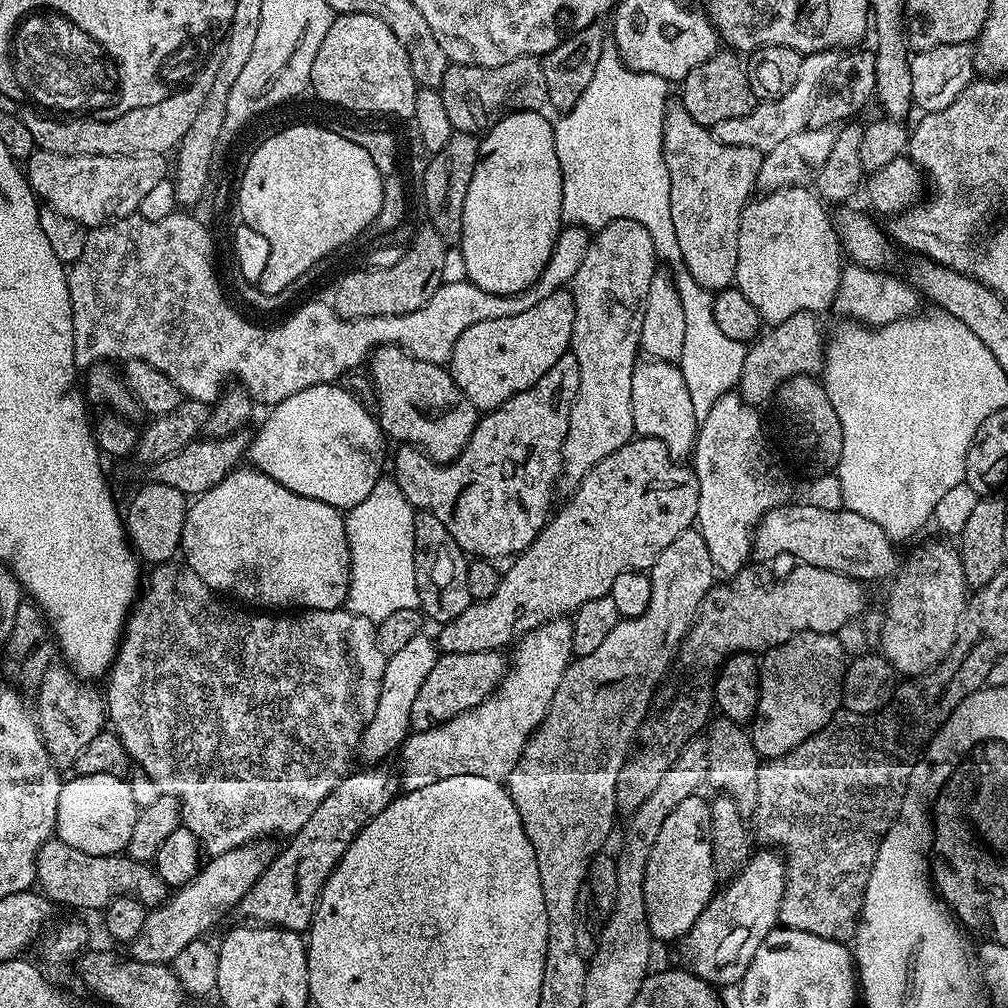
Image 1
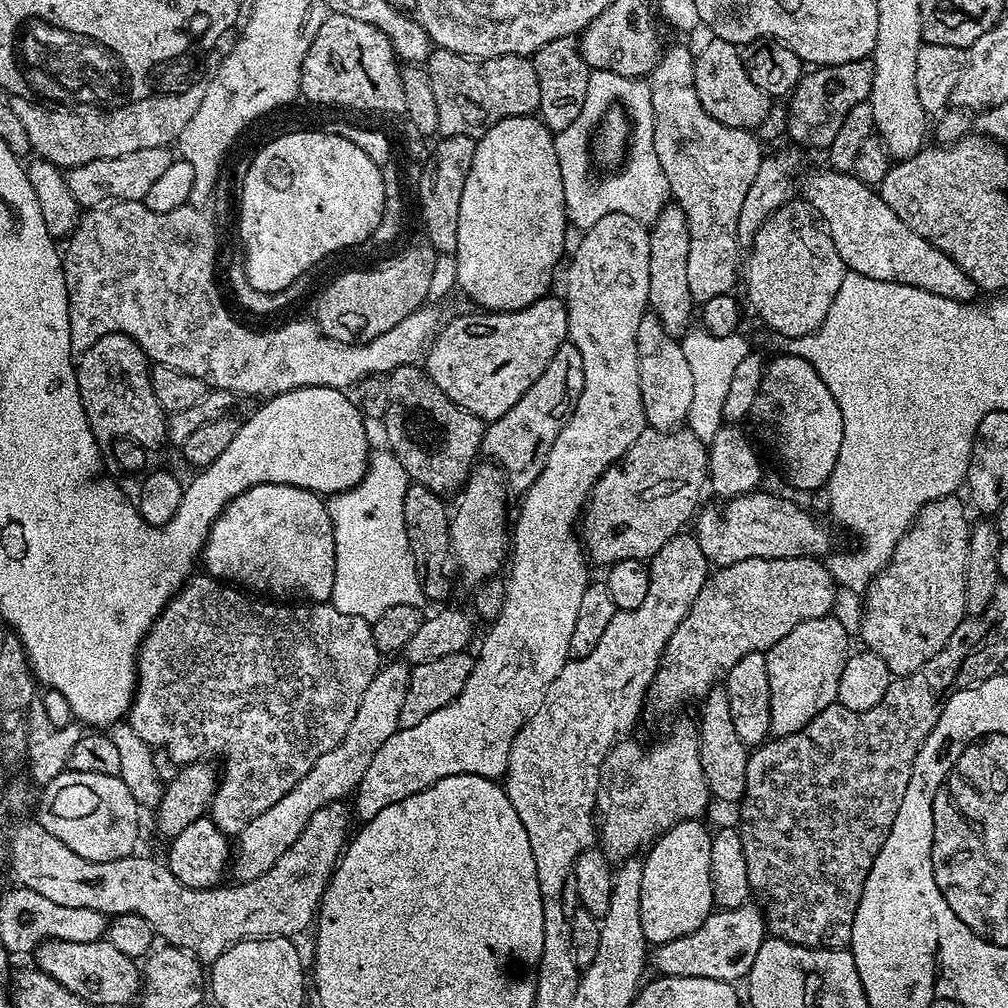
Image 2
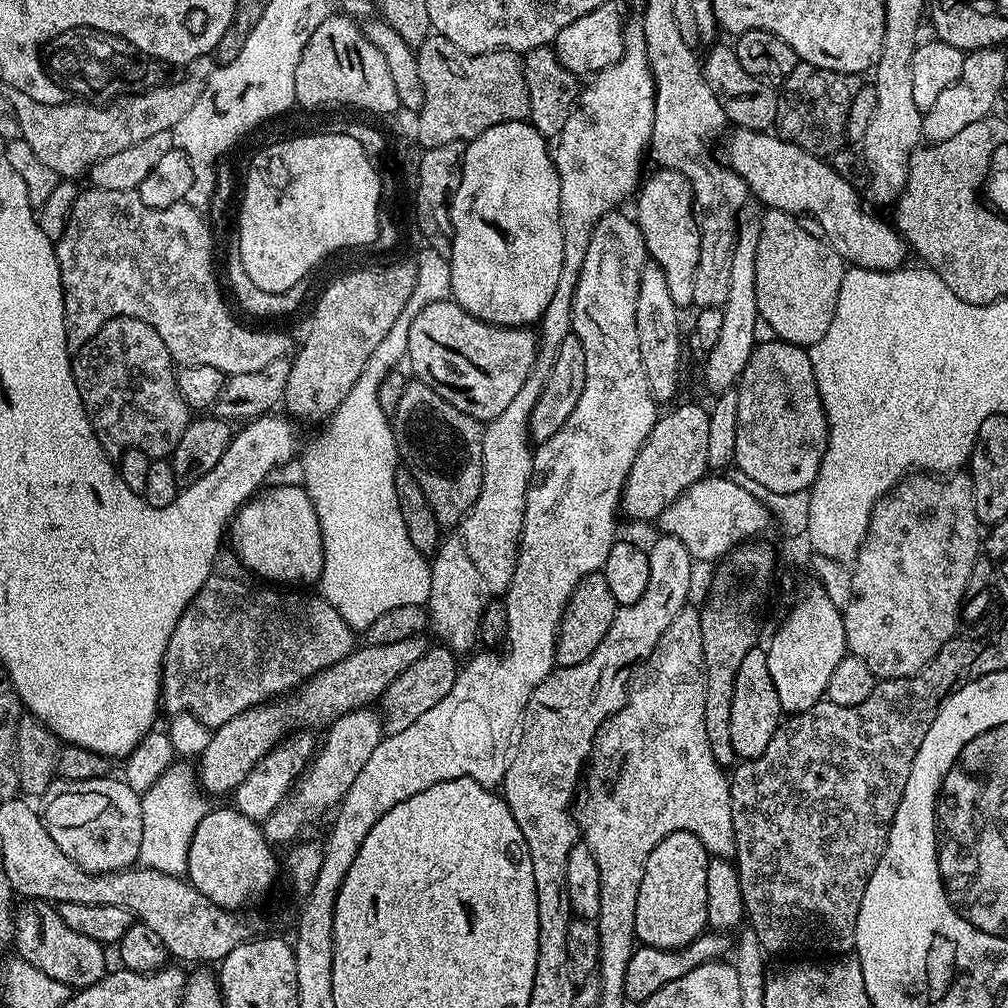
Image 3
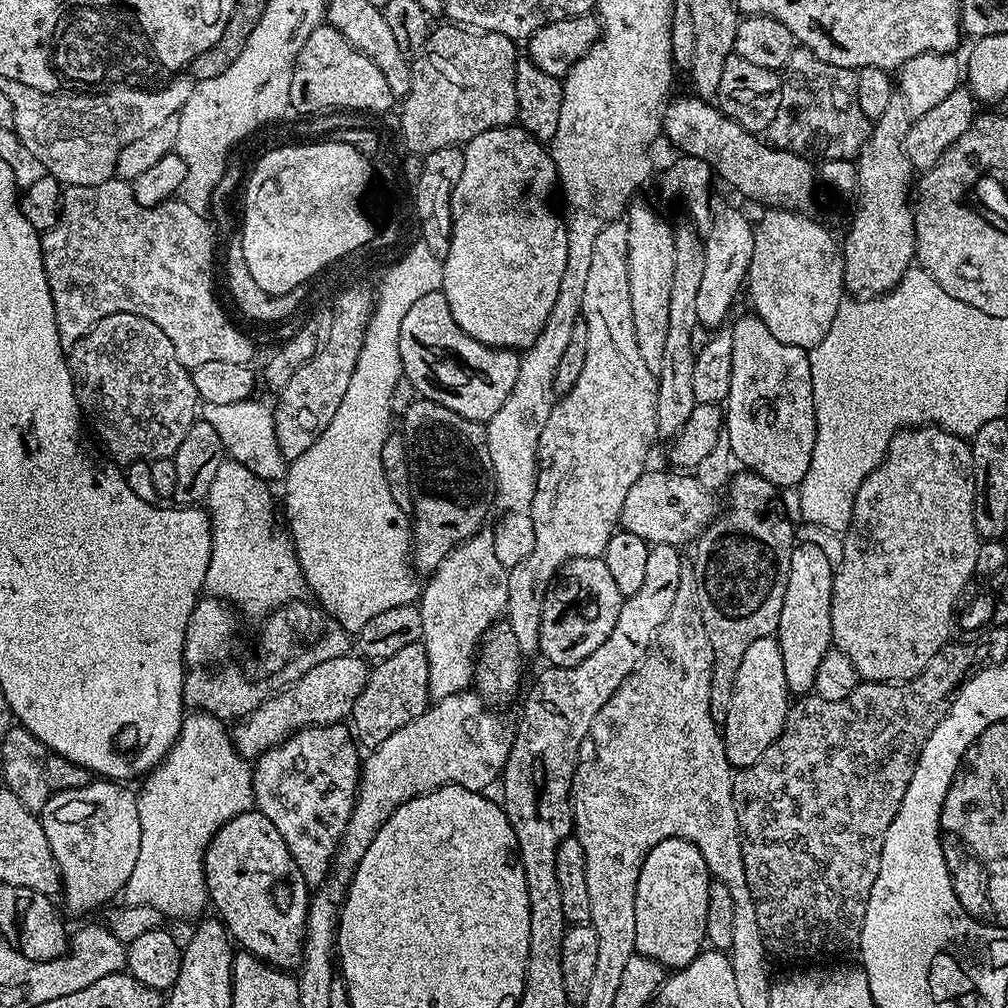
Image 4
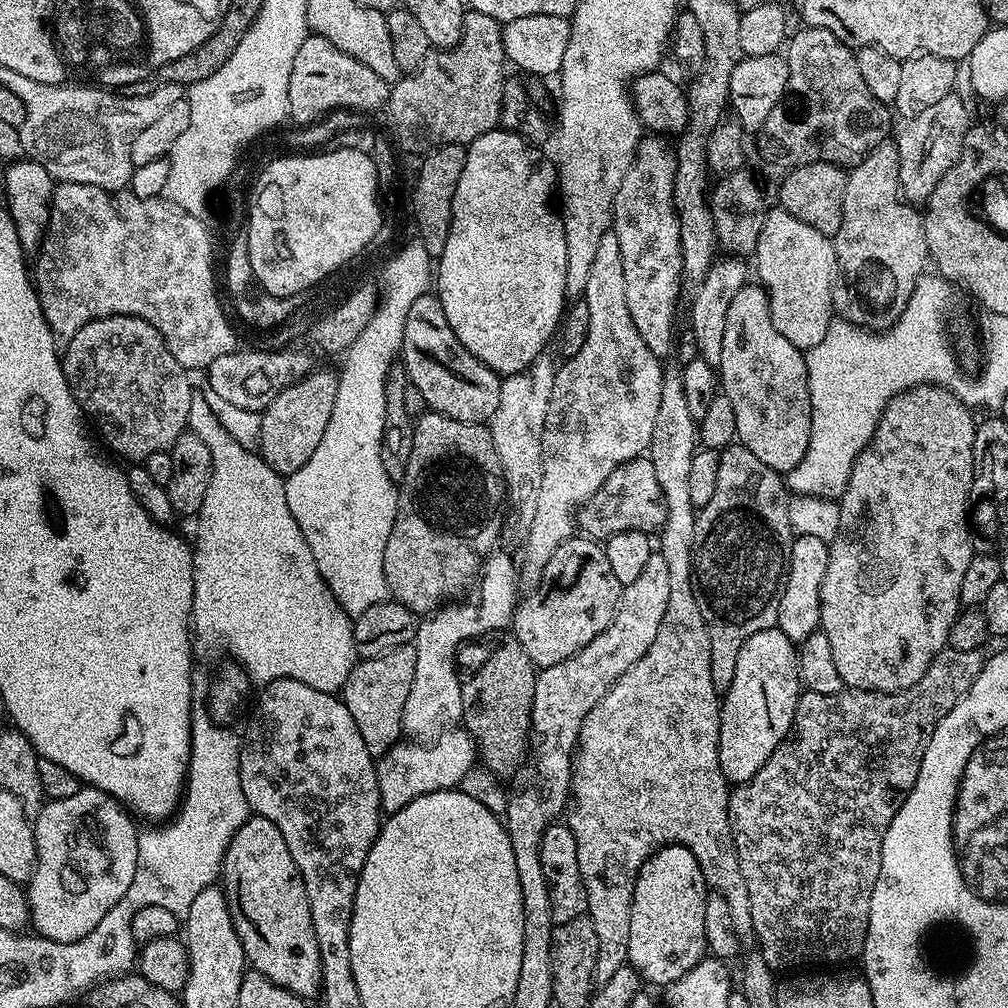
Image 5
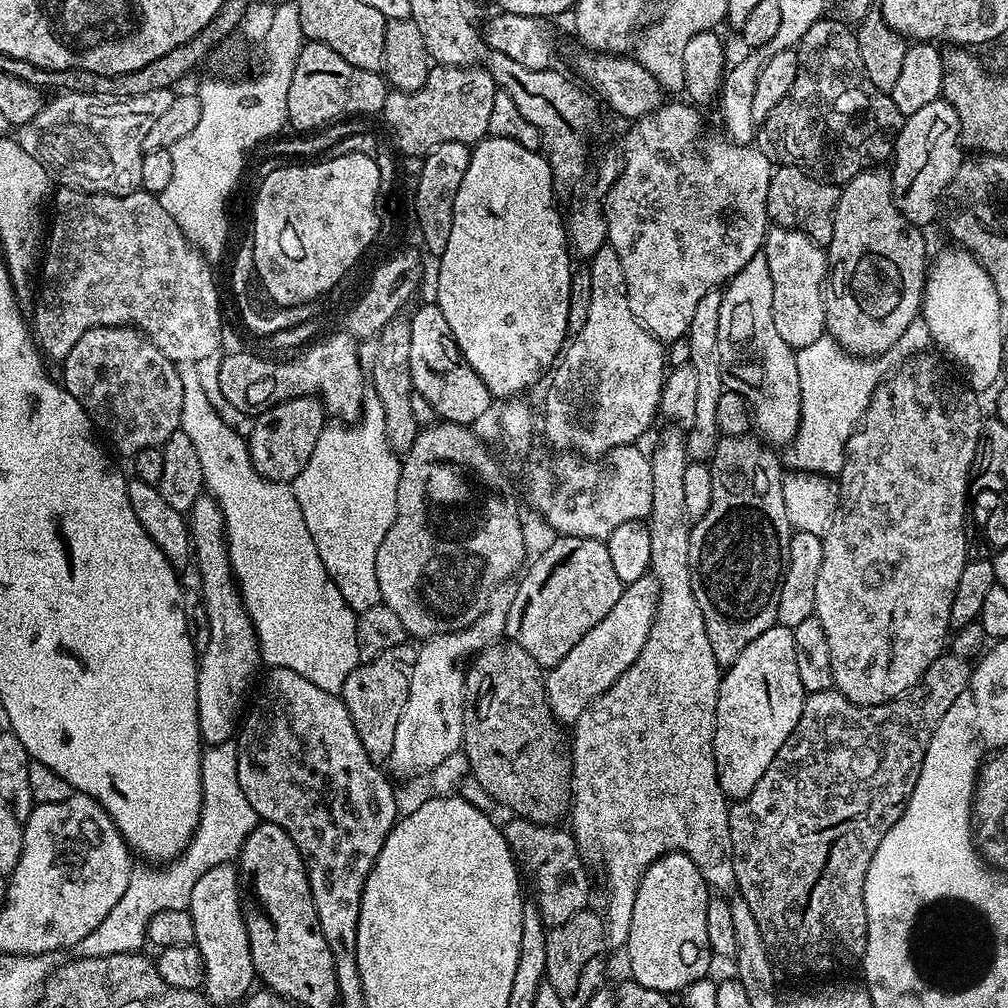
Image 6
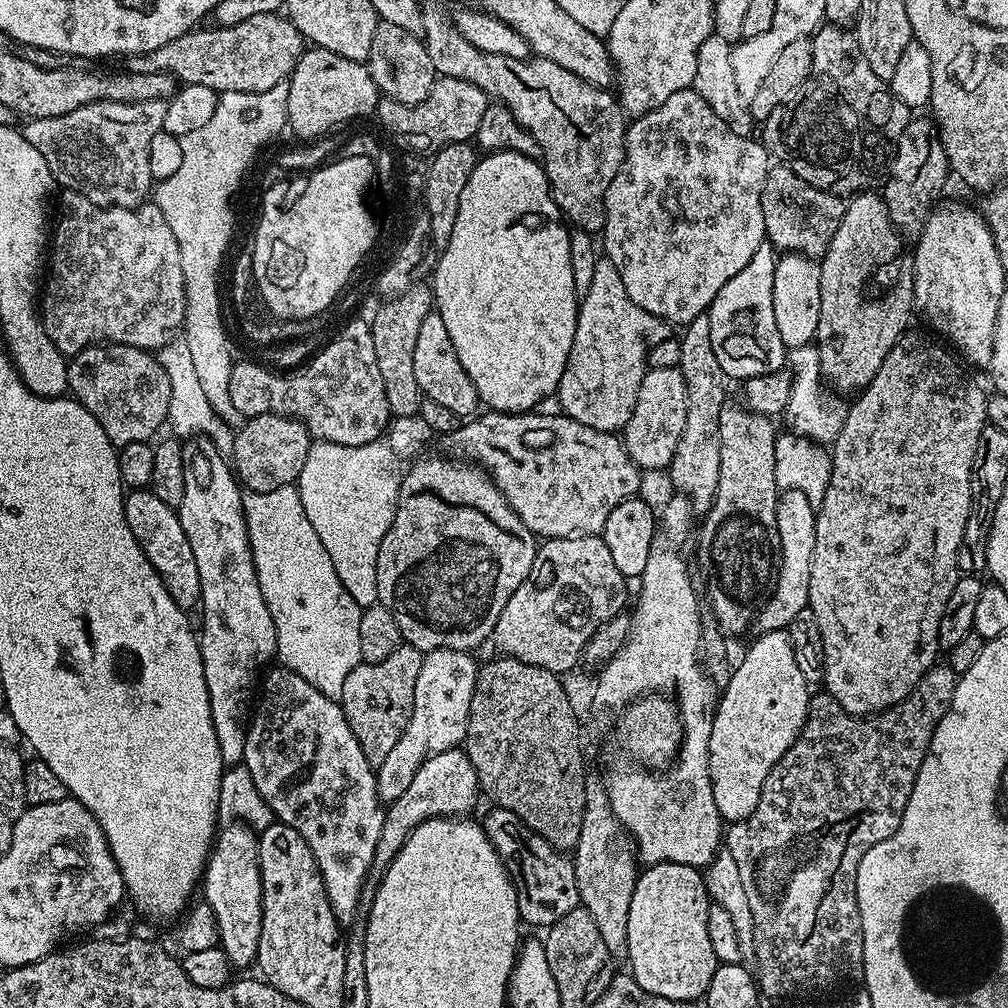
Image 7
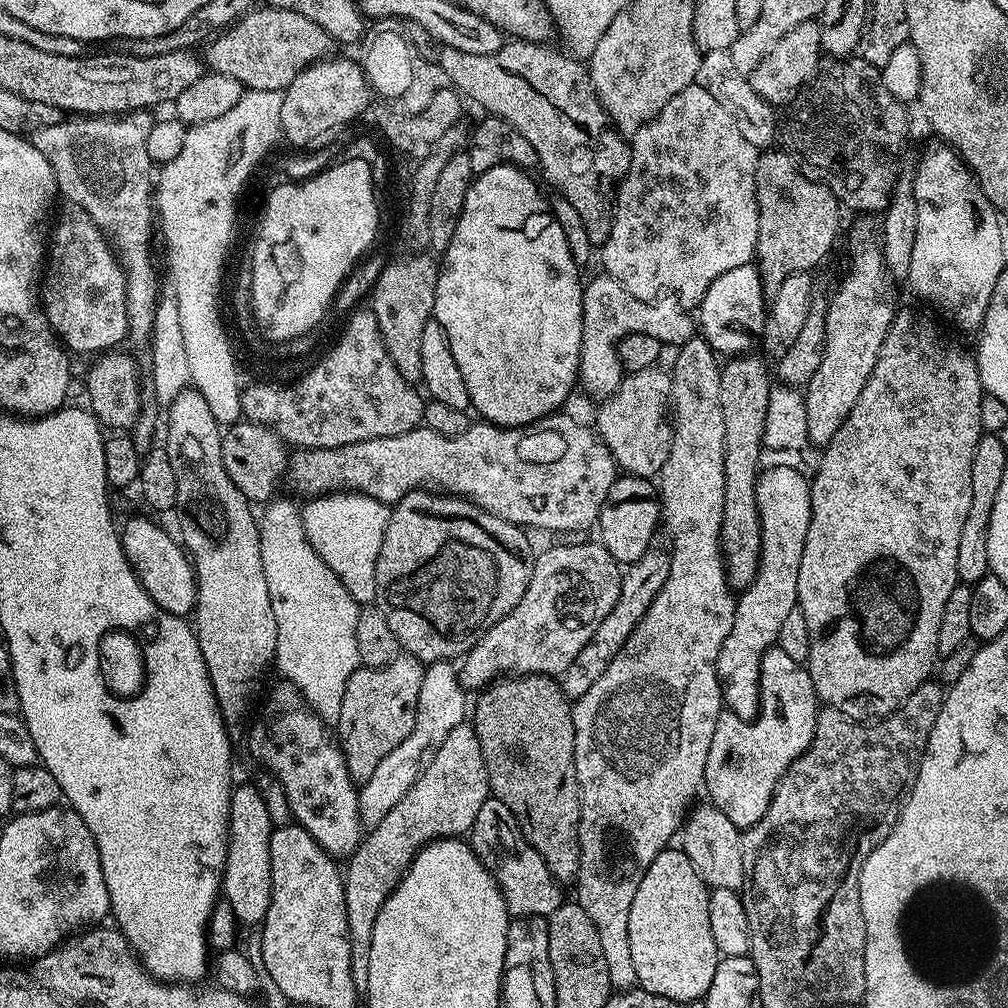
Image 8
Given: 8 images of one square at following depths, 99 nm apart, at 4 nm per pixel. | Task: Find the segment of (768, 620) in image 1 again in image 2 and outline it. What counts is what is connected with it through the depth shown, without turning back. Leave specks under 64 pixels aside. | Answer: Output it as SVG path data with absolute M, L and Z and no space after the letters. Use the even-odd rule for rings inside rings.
M815 556L790 558L746 558L742 562L717 567L698 590L686 618L670 634L660 668L648 689L646 704L664 716L687 700L699 701L717 687L723 677L746 654L767 653L794 626L810 618L829 615L838 585L827 563Z

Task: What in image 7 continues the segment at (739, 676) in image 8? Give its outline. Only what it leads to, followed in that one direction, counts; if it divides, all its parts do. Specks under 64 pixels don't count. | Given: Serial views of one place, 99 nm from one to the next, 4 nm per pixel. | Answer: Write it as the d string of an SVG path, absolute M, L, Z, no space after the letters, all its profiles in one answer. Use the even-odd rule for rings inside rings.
M787 489L781 491L778 496L778 538L780 539L780 567L776 570L776 587L772 595L764 602L755 621L754 628L757 633L782 632L788 629L794 617L802 614L802 610L808 607L810 598L810 562L814 558L814 534L816 533L817 509L808 501L806 494L798 490Z

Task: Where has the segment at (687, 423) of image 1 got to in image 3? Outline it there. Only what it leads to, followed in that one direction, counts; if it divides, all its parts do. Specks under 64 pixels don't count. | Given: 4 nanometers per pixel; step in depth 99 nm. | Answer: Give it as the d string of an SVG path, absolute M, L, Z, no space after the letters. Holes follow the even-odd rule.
M645 263L638 286L638 310L636 325L638 326L638 350L642 354L642 370L646 370L646 382L650 386L650 394L657 402L675 401L676 387L680 384L680 316L674 298L670 298L670 290L666 286L666 278L658 265Z

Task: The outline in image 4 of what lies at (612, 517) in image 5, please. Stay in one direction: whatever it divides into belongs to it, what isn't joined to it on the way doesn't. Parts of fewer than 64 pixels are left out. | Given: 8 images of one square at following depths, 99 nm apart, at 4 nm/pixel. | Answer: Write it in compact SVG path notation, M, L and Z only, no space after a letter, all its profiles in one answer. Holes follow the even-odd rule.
M645 470L630 486L630 494L626 494L626 502L622 502L622 514L619 527L630 534L638 534L638 538L653 544L691 545L700 533L716 519L717 497L707 492L695 475L685 474L680 470L672 472L652 472Z

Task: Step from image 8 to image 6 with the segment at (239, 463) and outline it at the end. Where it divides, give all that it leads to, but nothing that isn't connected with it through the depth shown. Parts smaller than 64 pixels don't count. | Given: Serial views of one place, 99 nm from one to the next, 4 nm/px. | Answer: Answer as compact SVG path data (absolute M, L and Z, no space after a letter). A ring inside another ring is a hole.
M299 396L264 409L253 419L253 428L246 435L248 453L258 474L267 480L296 480L298 474L306 470L306 462L310 462L310 454L314 454L314 446L318 446L318 438L325 427L324 404L315 396Z

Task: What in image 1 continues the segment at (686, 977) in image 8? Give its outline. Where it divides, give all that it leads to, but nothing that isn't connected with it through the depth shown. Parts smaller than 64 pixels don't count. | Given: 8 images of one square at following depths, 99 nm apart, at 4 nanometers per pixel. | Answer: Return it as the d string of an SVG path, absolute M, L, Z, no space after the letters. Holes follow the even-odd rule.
M697 794L686 798L667 816L654 850L650 850L650 862L646 862L646 918L657 941L679 941L698 922L698 914L706 910L718 891L712 857L712 805L702 797Z

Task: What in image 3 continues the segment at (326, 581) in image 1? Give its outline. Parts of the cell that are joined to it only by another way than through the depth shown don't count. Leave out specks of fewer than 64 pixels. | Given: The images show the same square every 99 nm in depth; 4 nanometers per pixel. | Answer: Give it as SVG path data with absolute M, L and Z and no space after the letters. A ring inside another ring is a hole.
M299 483L280 484L277 488L265 487L263 491L241 504L236 515L230 520L230 540L236 556L252 572L257 572L264 580L277 580L280 586L300 586L319 581L324 561L322 530L318 514L310 502L308 493Z

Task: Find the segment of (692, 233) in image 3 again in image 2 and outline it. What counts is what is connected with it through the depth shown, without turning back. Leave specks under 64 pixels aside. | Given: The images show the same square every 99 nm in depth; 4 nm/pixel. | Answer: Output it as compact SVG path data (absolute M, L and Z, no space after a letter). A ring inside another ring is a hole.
M669 202L664 205L658 218L650 225L648 237L650 238L648 303L651 311L656 313L656 317L660 319L664 328L673 334L683 333L689 327L687 324L694 320L694 301L690 294L690 281L686 279L690 234L686 226L686 214L682 214L679 204Z

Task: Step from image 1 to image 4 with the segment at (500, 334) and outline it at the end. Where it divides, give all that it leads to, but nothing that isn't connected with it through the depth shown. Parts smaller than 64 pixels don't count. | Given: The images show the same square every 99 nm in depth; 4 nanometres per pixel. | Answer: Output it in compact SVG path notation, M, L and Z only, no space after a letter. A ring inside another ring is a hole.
M443 291L422 294L414 306L402 318L402 330L398 330L398 354L404 367L403 379L416 387L425 400L433 400L462 418L486 422L498 410L502 402L510 398L514 382L518 379L521 353L511 348L491 348L466 334L454 322L450 306Z

